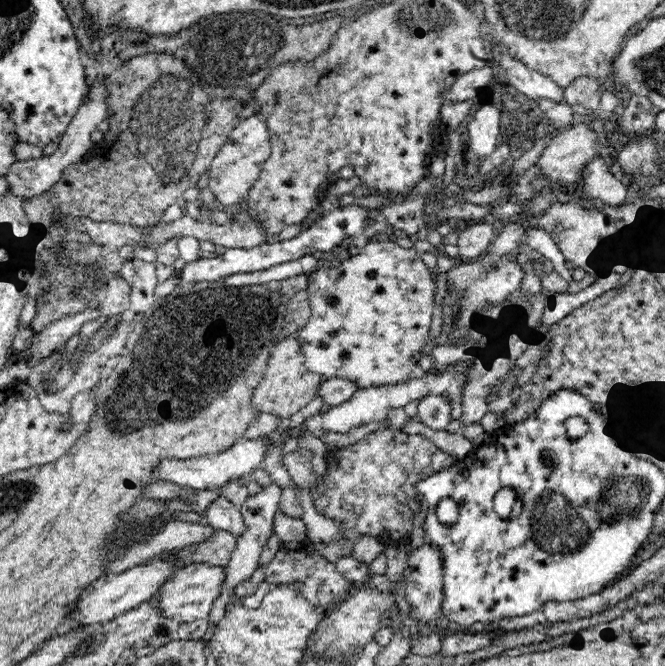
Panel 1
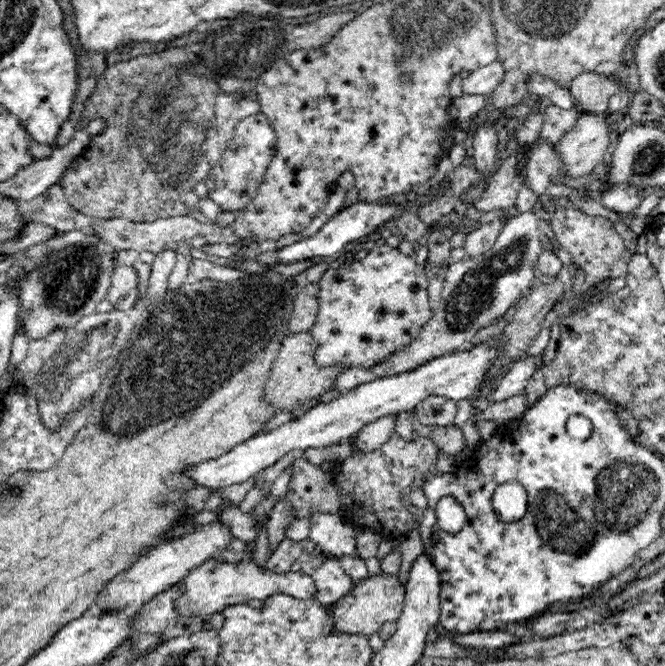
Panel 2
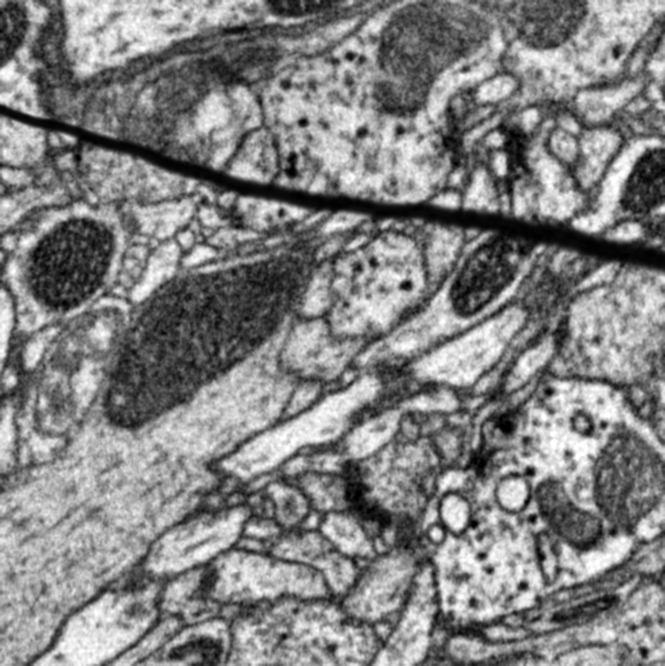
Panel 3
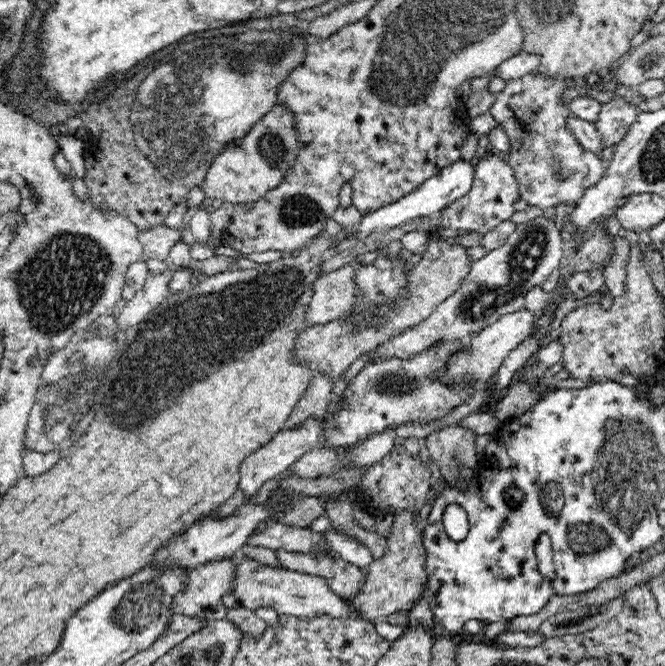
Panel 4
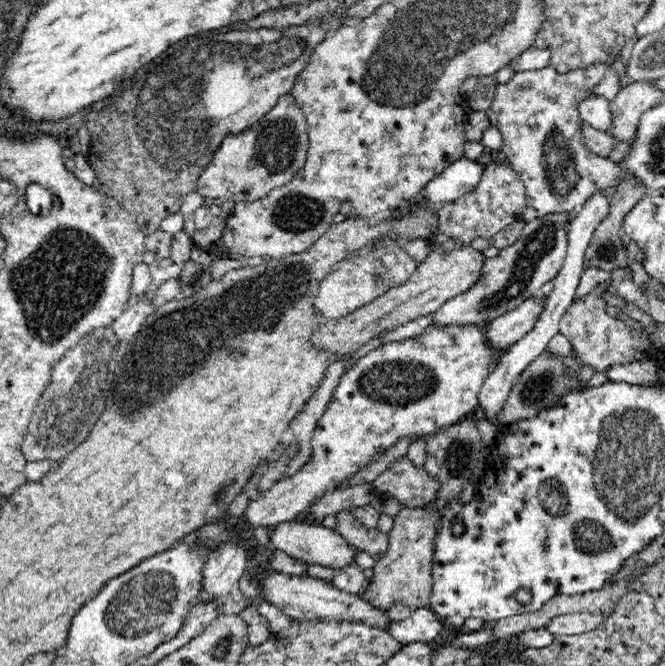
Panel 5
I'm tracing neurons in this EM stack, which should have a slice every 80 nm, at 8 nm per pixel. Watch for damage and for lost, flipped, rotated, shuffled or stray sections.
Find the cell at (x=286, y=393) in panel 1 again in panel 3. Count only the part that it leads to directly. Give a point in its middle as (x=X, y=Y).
(x=310, y=350)

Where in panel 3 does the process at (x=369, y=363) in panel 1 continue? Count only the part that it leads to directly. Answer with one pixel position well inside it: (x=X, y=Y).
(x=376, y=289)

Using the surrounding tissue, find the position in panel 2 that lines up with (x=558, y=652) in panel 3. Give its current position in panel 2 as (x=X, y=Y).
(x=556, y=659)

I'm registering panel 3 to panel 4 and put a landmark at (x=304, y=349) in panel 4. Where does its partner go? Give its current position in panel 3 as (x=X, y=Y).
(x=306, y=340)

